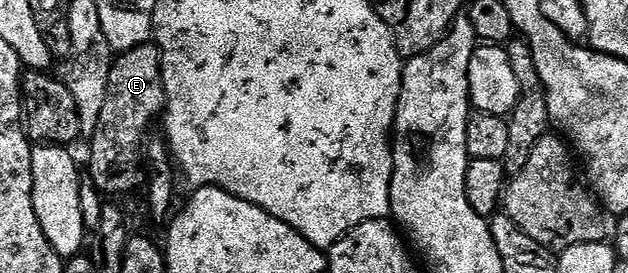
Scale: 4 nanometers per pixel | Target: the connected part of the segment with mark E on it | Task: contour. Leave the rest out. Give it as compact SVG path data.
M145 44L133 50L123 51L113 61L110 68L110 84L108 85L108 103L105 104L100 117L98 129L91 135L92 155L88 158L88 170L90 181L101 192L101 195L128 194L145 185L146 170L140 167L140 153L145 153L144 137L148 129L156 122L156 117L165 113L168 104L168 96L164 87L164 57L160 55L160 49L154 44Z

